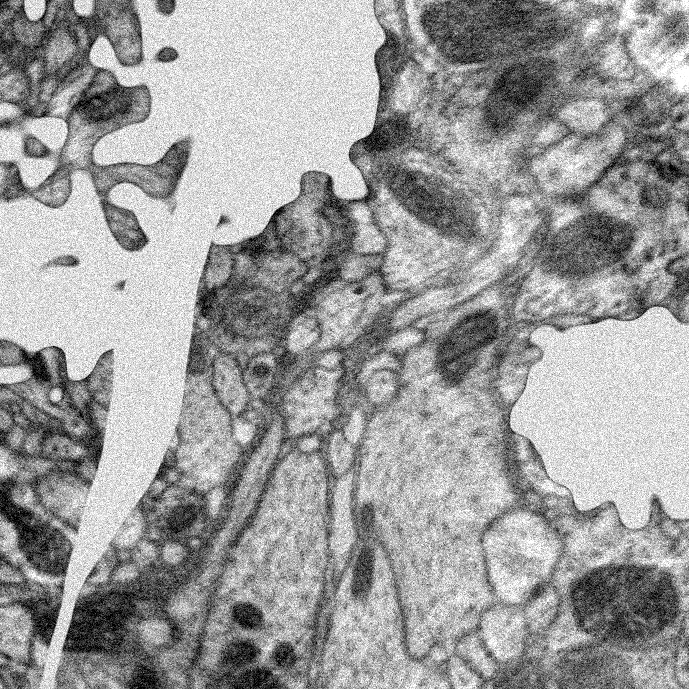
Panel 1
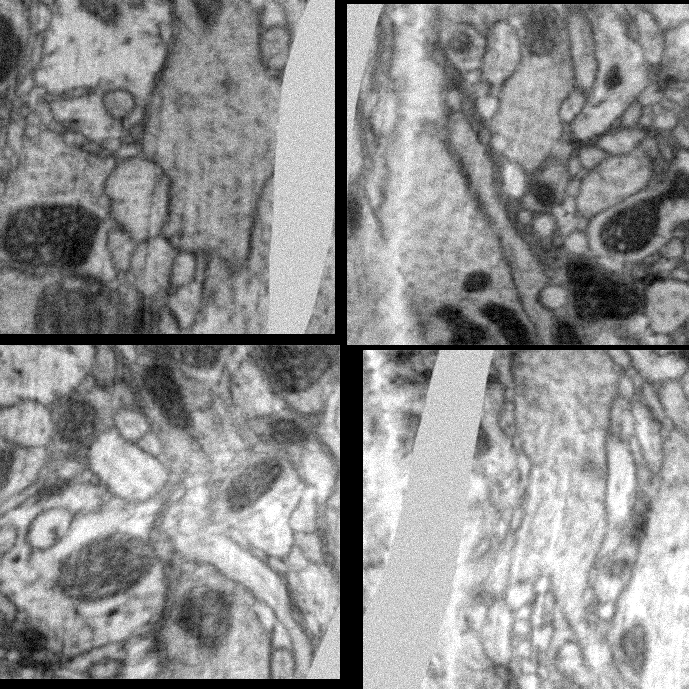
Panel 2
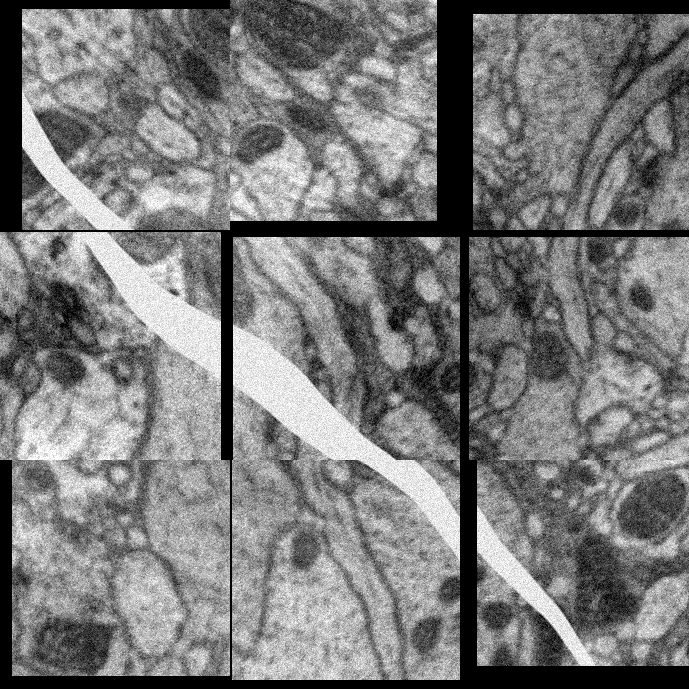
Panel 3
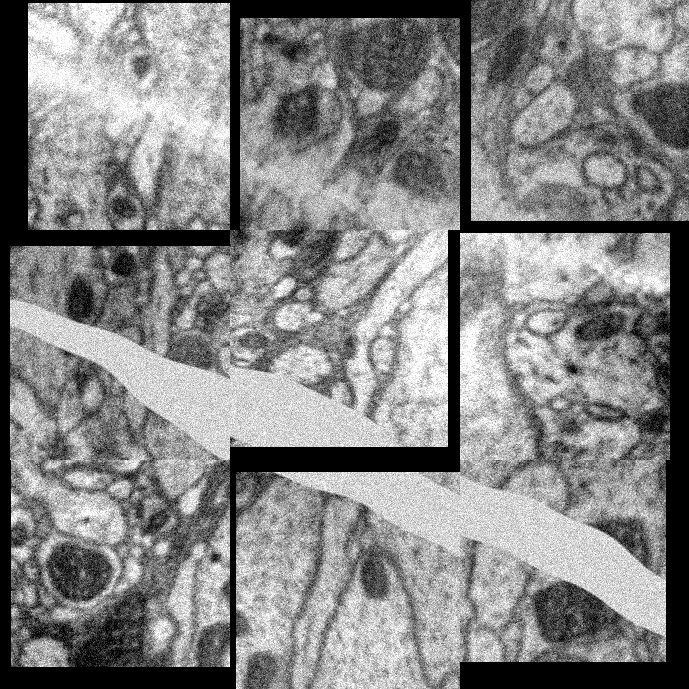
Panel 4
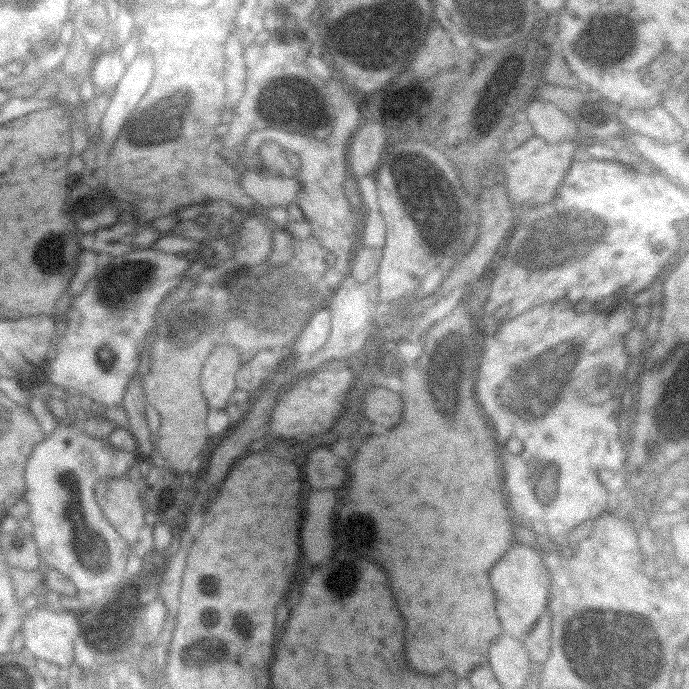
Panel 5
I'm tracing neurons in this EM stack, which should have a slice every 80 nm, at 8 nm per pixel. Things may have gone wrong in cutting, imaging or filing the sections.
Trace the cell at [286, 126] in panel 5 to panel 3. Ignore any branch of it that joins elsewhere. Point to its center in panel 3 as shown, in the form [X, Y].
[409, 99]

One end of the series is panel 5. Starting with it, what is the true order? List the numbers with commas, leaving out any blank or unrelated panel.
5, 1, 2, 4, 3

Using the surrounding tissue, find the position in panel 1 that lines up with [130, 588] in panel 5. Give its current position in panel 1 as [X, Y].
[115, 595]

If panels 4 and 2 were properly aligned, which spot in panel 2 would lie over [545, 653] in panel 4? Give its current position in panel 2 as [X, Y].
[87, 272]

